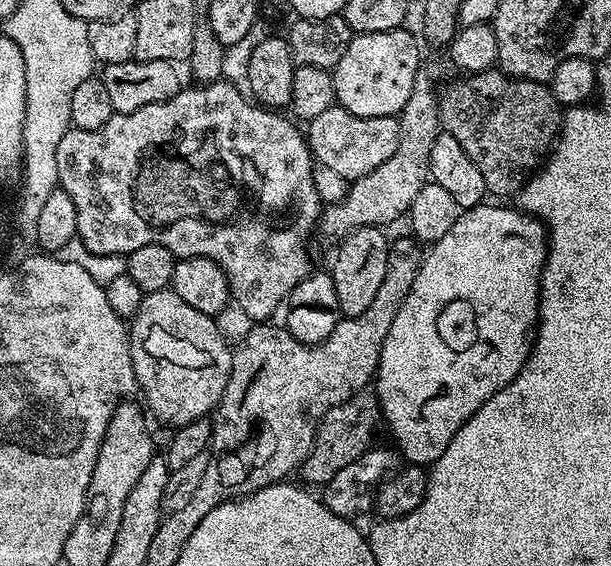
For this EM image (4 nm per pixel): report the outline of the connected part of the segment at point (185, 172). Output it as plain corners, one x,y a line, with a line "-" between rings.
225,81
207,83
205,85
187,86
172,96
168,101
160,101
152,105
144,105
133,111
131,115
114,114
100,129
80,129
74,127
64,133
59,147
56,149
56,173
61,191
72,197
72,205
76,207
77,238
92,253
101,255
124,255
140,249
140,245
155,243
164,245
175,257
191,259
204,257
216,261
220,269
226,274
230,286
231,300
247,315
250,321
266,321
271,318
274,310
281,308
286,298
304,281
304,277
312,274
310,255
306,252
306,234
317,228
320,216
324,210
324,203
319,198
317,187
314,184
315,160
310,154
310,145
307,138
293,127
295,124
289,118
277,115
266,107
257,107
247,96
241,95
233,85

